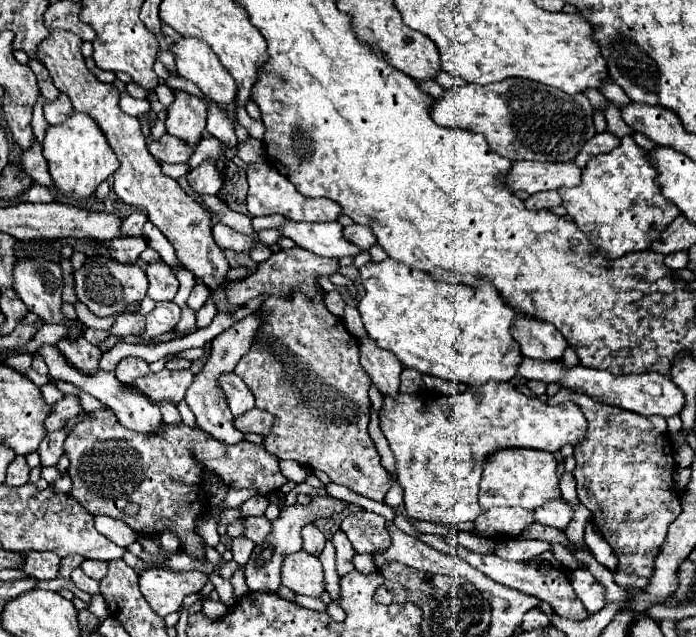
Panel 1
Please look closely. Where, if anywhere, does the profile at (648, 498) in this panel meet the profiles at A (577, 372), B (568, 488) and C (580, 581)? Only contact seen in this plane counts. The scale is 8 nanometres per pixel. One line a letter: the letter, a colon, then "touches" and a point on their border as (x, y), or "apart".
A: touches (612, 404)
B: touches (575, 487)
C: apart

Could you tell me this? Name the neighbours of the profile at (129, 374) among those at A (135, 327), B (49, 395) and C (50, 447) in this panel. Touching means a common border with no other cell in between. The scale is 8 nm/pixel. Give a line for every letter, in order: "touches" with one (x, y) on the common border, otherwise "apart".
A: apart
B: apart
C: apart

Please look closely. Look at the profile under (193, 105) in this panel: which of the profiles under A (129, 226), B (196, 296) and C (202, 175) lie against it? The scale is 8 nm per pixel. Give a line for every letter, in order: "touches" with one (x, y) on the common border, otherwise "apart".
A: apart
B: apart
C: apart

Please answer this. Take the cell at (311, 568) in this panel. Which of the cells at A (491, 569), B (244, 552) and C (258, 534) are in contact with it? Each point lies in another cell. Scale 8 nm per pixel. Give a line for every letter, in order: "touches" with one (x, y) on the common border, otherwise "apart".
A: apart
B: apart
C: apart

